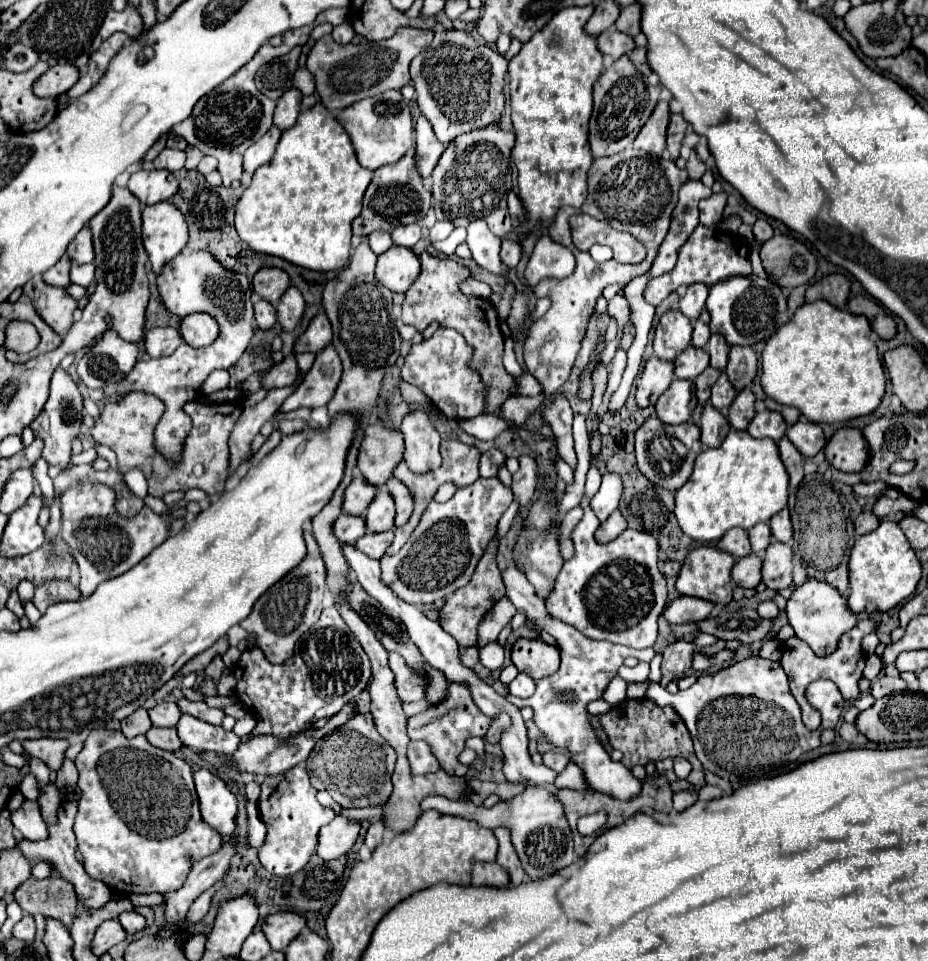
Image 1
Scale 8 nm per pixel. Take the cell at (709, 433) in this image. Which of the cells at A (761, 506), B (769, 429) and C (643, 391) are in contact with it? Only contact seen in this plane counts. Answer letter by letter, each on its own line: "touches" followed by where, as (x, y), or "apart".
A: touches (720, 443)
B: apart
C: apart

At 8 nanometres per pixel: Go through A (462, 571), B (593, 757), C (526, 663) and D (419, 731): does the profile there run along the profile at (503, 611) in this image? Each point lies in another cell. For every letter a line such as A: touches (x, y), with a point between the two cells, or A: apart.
A: apart
B: touches (511, 602)
C: apart
D: apart

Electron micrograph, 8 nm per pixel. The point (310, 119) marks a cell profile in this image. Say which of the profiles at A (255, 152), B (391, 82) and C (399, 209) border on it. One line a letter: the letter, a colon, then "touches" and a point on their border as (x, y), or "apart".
A: touches (273, 154)
B: touches (326, 107)
C: touches (362, 203)

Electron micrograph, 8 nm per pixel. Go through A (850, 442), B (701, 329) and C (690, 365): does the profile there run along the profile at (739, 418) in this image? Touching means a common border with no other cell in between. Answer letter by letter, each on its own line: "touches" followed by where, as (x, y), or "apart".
A: apart
B: apart
C: apart

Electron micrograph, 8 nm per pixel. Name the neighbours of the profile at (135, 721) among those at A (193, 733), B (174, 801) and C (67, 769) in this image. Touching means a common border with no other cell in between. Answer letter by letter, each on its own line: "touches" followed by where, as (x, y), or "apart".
A: apart
B: touches (132, 737)
C: apart

